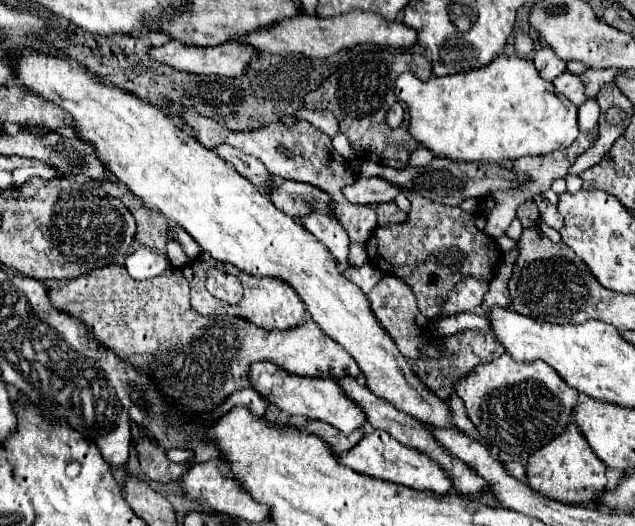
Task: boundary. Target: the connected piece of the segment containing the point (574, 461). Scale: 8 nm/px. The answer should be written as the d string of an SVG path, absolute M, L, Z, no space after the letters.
M569 423L561 437L553 439L545 449L533 453L527 461L527 483L540 493L563 503L591 503L597 493L607 485L605 463L593 453L581 429L575 423Z

